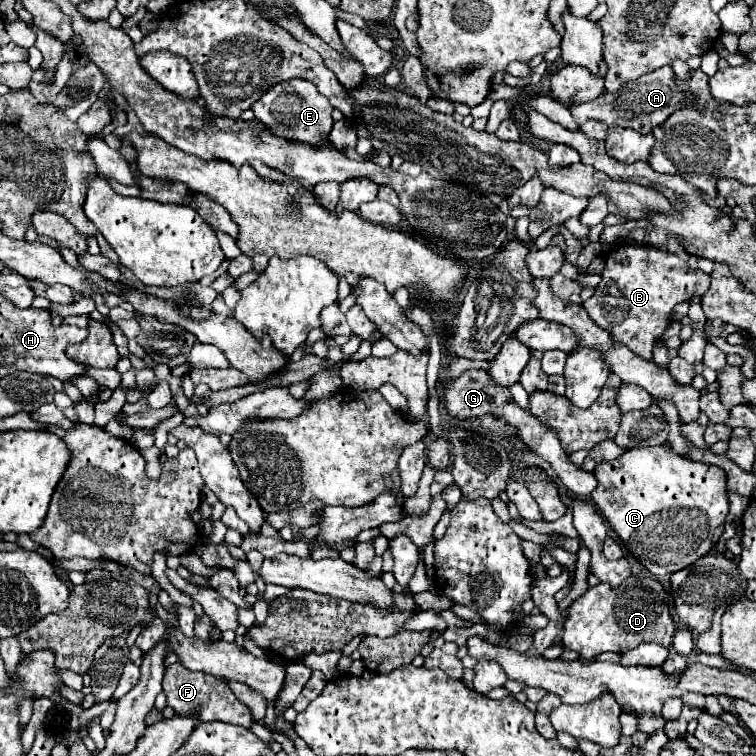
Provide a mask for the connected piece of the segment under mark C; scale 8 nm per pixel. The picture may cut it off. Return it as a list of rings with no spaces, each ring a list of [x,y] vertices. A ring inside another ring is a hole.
[[[643,446],[625,450],[617,460],[601,462],[593,470],[599,486],[591,498],[605,522],[615,530],[625,548],[657,578],[669,576],[687,568],[701,556],[705,556],[721,538],[725,530],[725,518],[729,514],[725,474],[719,466],[707,466],[679,456],[667,446]]]

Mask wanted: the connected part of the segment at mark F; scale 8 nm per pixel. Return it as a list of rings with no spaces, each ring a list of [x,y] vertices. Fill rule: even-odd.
[[[181,662],[167,666],[163,678],[163,692],[167,696],[167,706],[171,706],[175,714],[193,716],[199,722],[215,722],[215,720],[229,722],[243,728],[249,728],[253,722],[249,708],[237,700],[237,696],[231,692],[231,688],[223,678],[215,678],[211,674],[207,676],[203,672],[191,672]]]

